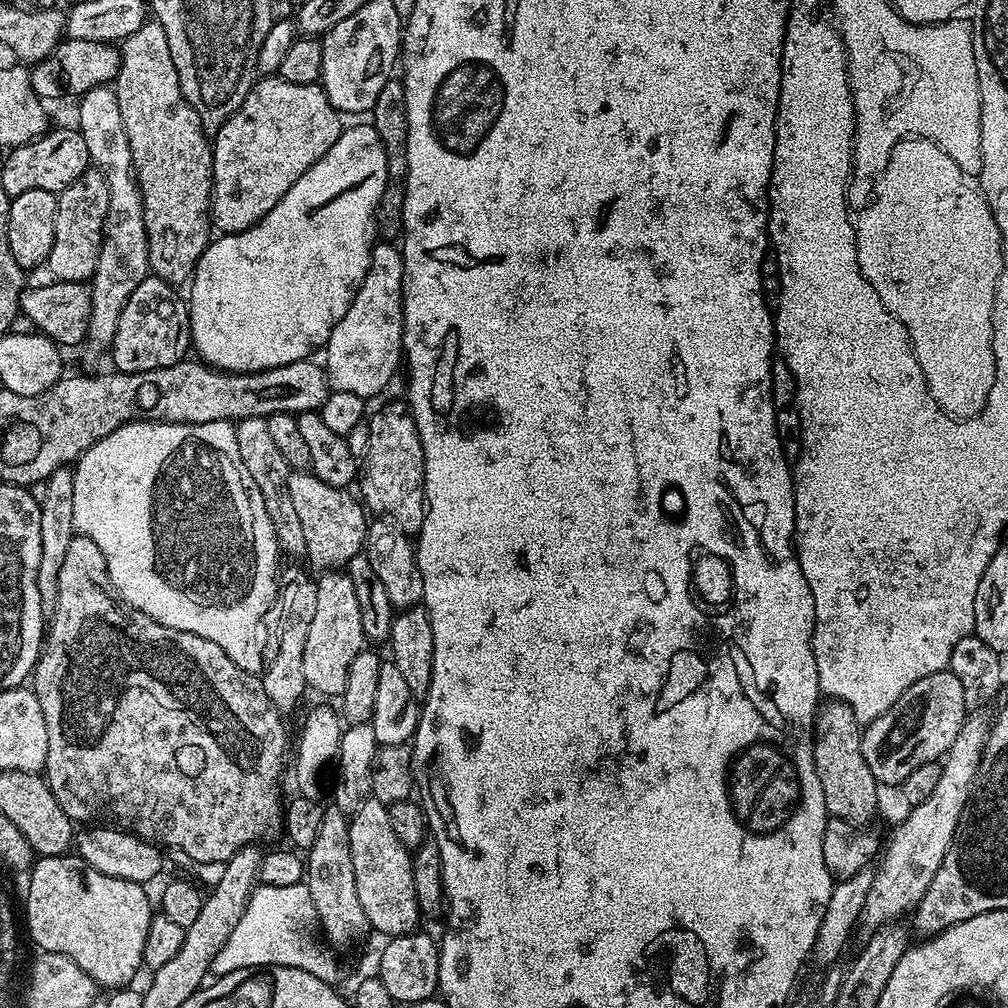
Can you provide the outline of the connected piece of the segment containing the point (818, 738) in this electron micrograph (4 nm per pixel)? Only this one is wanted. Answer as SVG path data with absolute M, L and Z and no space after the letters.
M829 699L819 705L816 713L812 745L814 766L818 770L818 782L822 782L822 798L826 798L829 817L868 826L876 812L878 785L874 774L870 774L870 766L866 766L866 758L862 758L861 731L862 722L852 708L840 700Z

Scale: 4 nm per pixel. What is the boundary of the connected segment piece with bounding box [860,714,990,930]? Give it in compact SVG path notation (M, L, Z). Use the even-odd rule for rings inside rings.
M972 714L965 719L964 725L958 730L958 738L950 746L947 756L943 757L940 769L942 775L934 786L930 798L926 802L911 805L908 817L897 826L888 840L888 846L884 850L884 857L880 865L875 865L874 882L870 885L870 894L866 894L866 906L862 906L860 924L868 927L868 930L875 930L883 924L891 924L899 921L903 912L911 913L920 899L926 894L930 882L934 882L934 874L938 874L938 866L942 866L942 858L946 858L946 850L950 850L950 842L954 838L954 830L958 826L958 818L962 818L962 810L972 793L974 778L980 769L984 747L988 741L990 731L989 721L984 721L980 714Z

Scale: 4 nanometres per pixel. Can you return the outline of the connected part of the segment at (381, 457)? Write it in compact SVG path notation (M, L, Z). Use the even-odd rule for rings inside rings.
M403 399L384 404L367 421L369 449L358 476L359 499L369 513L387 518L409 538L419 533L424 521L424 451L412 409Z

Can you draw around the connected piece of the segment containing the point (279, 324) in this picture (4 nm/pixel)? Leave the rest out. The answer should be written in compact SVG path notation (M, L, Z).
M371 122L356 124L353 128L345 127L341 131L338 142L334 142L334 146L330 146L330 150L326 150L326 154L322 154L322 158L318 158L318 162L314 162L314 166L310 166L310 170L306 170L306 174L302 174L302 178L298 178L298 182L294 182L294 186L290 186L290 190L286 190L286 194L282 194L278 206L274 206L274 210L270 210L270 214L266 214L257 224L241 232L217 235L217 240L215 237L209 243L207 250L201 254L190 281L192 300L190 296L187 301L188 321L192 327L191 347L194 349L195 355L203 363L210 364L213 368L219 368L221 372L261 372L278 366L286 366L290 362L307 360L313 355L312 351L315 348L323 349L328 343L334 326L338 326L338 322L342 322L342 314L346 314L346 310L350 310L350 302L354 302L368 273L374 247L372 236L374 237L376 207L388 181L386 150L378 138L376 127Z

